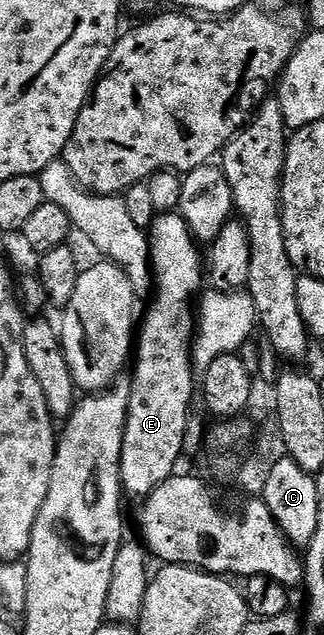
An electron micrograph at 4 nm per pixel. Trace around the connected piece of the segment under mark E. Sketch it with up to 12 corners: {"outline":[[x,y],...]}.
{"outline":[[178,212],[148,230],[120,462],[137,498],[175,475],[196,400],[203,253]]}

